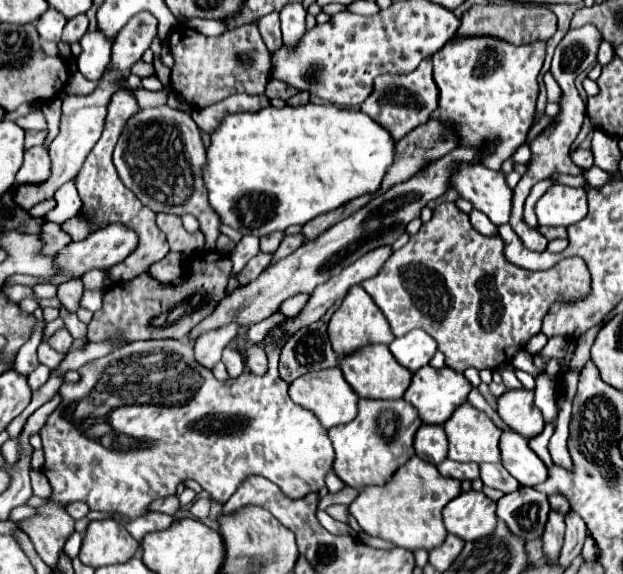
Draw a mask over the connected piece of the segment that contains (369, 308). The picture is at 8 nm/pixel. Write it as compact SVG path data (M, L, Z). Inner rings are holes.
M361 285L353 287L347 293L347 297L341 303L341 307L333 313L327 333L329 333L329 341L331 341L337 357L355 353L355 351L359 351L359 347L365 347L365 345L371 345L371 343L389 345L395 339L391 329L389 329L389 323L385 319L385 315L379 311L375 301L367 295L367 291Z

